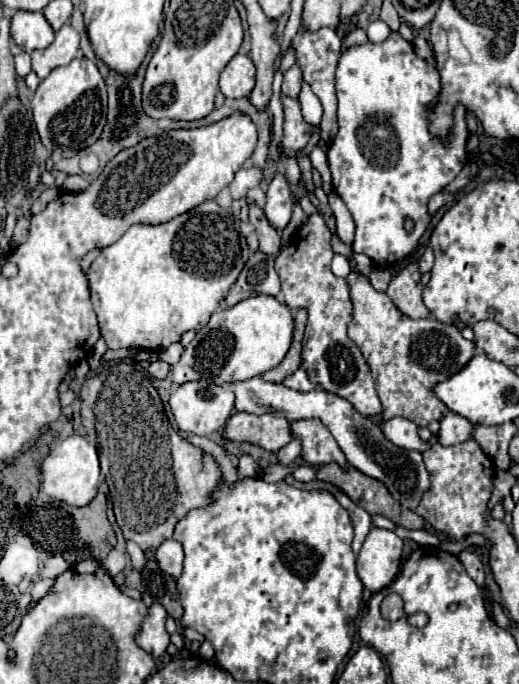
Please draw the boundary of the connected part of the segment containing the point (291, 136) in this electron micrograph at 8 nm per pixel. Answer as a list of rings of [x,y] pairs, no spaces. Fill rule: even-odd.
[[[282,97],[282,105],[284,105],[284,137],[282,137],[282,155],[284,157],[294,157],[298,159],[300,157],[300,151],[308,145],[308,139],[312,135],[312,129],[316,127],[310,127],[304,123],[302,119],[302,113],[300,113],[300,103],[298,99],[290,99],[290,97]]]

